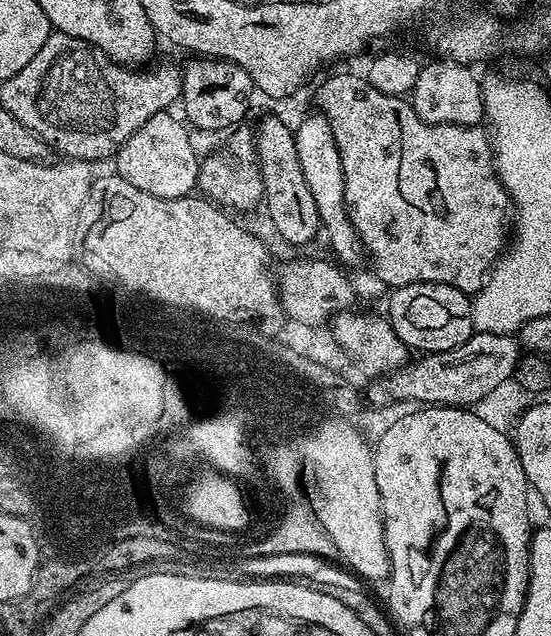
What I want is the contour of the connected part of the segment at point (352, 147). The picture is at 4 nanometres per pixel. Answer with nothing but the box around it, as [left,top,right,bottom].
[318,74,512,293]

